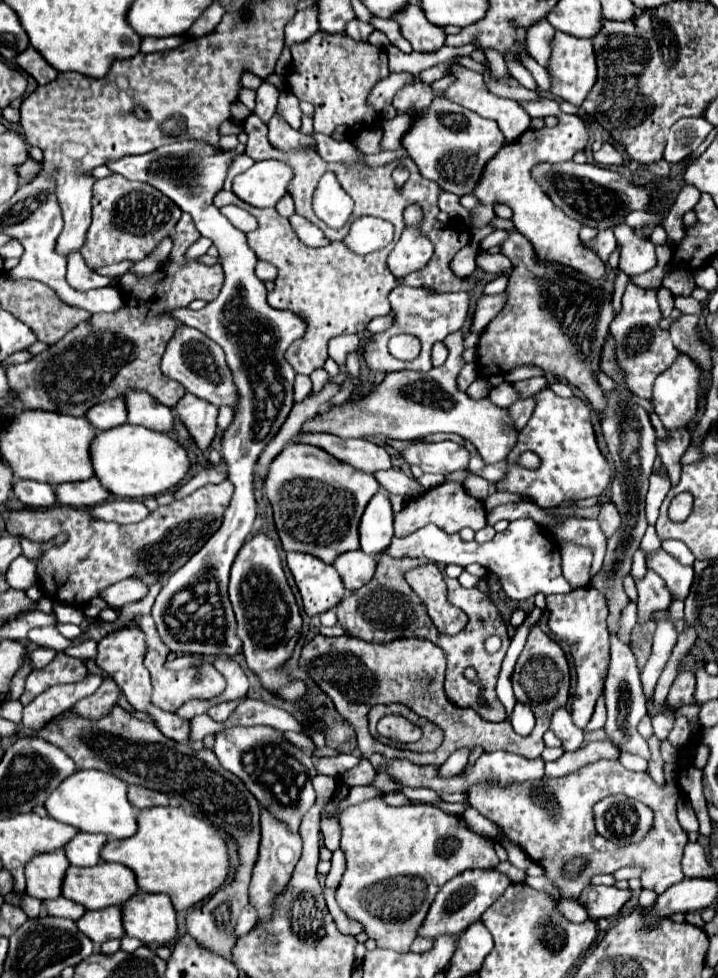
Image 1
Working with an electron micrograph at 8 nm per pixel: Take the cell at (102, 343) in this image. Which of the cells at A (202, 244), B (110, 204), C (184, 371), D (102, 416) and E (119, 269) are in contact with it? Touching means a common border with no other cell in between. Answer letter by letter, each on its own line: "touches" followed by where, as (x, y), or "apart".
A: touches (188, 248)
B: touches (176, 224)
C: touches (160, 360)
D: touches (102, 401)
E: touches (121, 275)

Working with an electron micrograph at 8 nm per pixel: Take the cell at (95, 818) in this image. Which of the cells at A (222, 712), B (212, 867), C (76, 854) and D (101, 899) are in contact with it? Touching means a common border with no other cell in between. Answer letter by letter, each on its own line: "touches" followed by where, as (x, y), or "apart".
A: apart
B: touches (132, 834)
C: touches (94, 833)
D: apart

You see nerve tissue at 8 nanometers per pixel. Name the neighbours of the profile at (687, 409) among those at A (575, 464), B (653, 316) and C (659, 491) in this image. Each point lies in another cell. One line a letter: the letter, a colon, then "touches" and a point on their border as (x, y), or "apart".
A: apart
B: touches (660, 374)
C: apart

